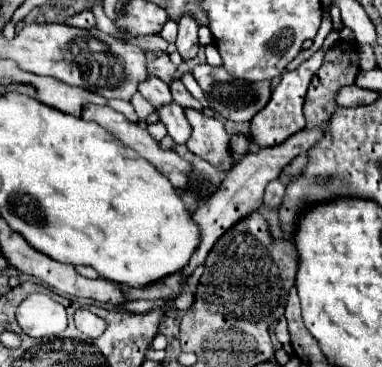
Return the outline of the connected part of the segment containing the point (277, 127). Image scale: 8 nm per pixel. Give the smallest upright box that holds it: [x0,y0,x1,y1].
[250,47,328,147]

